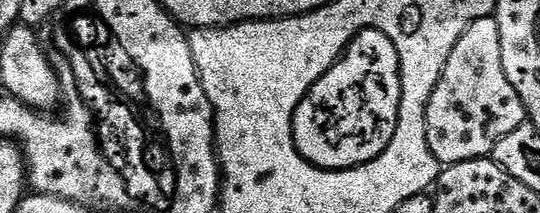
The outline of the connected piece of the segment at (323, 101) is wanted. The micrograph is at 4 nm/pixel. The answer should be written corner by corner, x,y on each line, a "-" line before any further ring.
367,28
349,42
336,65
310,89
306,98
302,98
292,119
292,139
296,141
296,149
301,156
316,168
357,168
374,162
374,158
378,158
386,150
386,146
394,138
401,106
402,82
398,50
394,50
394,42
390,42
386,34

